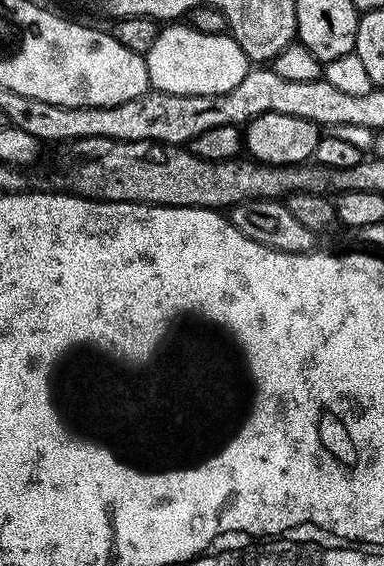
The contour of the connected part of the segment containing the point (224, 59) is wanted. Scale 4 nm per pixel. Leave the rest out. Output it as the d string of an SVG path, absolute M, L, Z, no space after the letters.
M165 25L155 37L155 45L145 55L145 64L149 70L149 85L152 90L166 91L176 95L225 95L233 91L239 81L251 69L251 60L243 53L237 40L224 35L204 35L188 25Z

